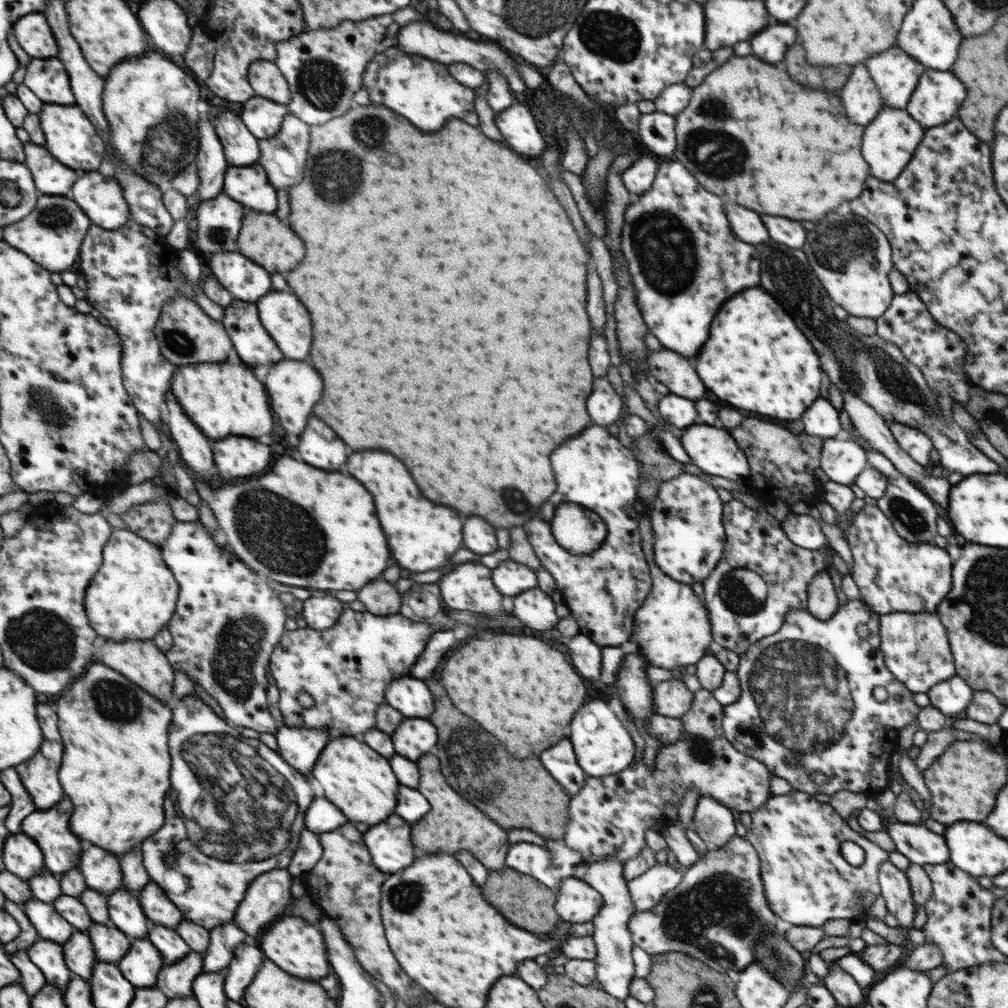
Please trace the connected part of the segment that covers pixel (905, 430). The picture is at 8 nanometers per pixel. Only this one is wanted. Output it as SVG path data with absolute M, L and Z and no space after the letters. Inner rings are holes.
M896 421L889 425L904 452L907 452L918 464L924 467L926 462L930 460L930 452L932 452L932 442L930 442L927 433Z

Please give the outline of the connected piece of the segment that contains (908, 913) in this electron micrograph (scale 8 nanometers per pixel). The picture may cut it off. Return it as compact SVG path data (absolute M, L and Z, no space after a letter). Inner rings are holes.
M889 859L879 869L879 884L883 888L887 911L898 920L899 926L911 928L917 906L905 872L896 868Z

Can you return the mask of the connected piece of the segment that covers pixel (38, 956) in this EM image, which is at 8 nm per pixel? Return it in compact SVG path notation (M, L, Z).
M40 940L28 949L32 960L46 973L50 984L66 991L74 978L65 955L65 945L56 941Z

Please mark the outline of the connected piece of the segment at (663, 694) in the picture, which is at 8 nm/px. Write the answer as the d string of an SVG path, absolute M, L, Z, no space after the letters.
M680 679L662 681L655 687L655 712L680 719L691 710L694 698L694 693Z

